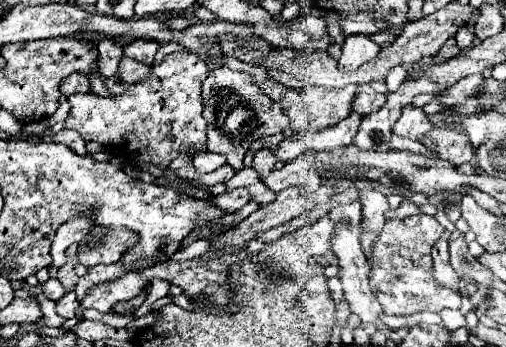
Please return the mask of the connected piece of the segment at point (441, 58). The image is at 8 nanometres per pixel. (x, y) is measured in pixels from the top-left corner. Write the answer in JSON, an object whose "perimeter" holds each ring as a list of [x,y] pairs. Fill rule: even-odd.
{"perimeter":[[[449,38],[445,44],[443,44],[443,48],[441,48],[441,52],[435,56],[435,64],[443,64],[443,62],[447,62],[449,58],[453,58],[453,56],[457,56],[461,50],[459,50],[459,46],[457,46],[457,42],[455,42],[455,38]]]}

